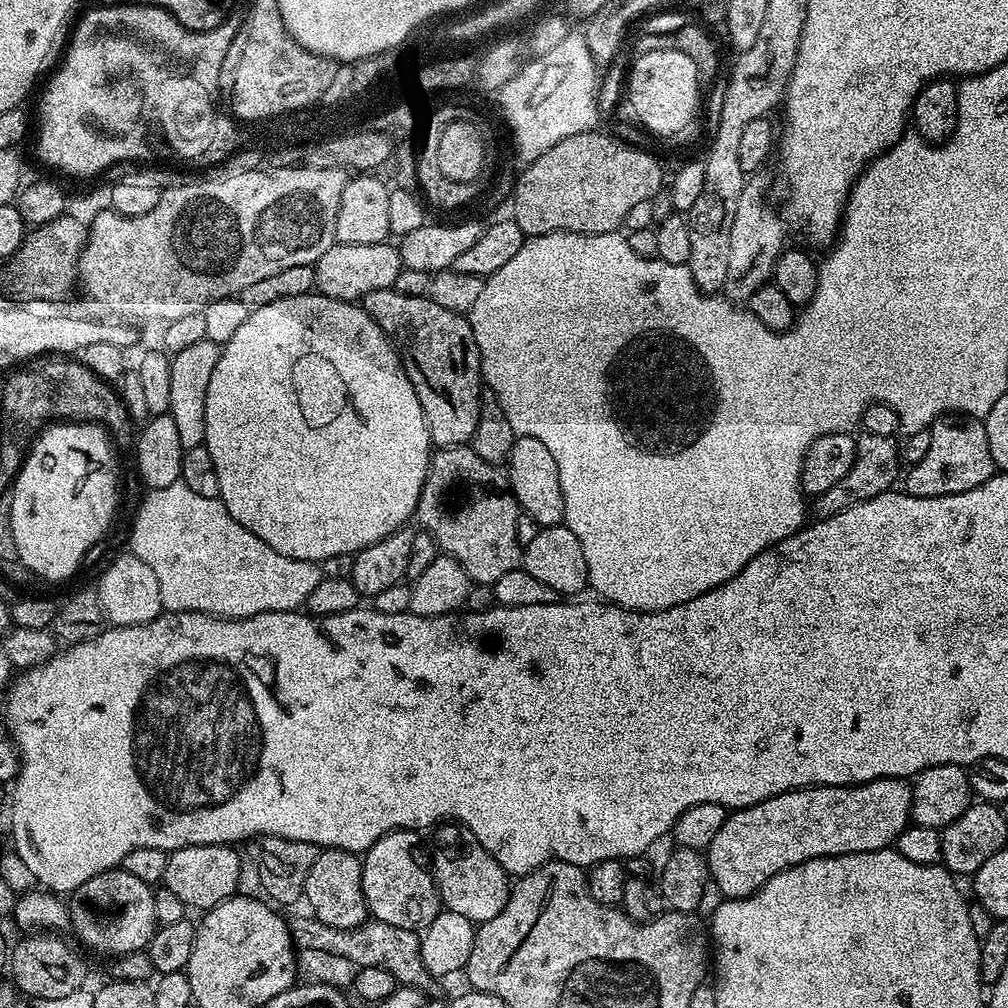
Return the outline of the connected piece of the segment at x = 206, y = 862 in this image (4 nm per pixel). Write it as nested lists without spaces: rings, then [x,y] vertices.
[[[203,844],[176,848],[168,853],[163,887],[170,890],[184,904],[185,909],[207,910],[218,902],[237,895],[240,884],[240,856],[235,847],[226,844]]]

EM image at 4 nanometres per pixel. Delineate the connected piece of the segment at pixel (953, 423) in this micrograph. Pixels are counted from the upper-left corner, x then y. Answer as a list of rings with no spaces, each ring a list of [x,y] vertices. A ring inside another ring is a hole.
[[[945,414],[939,416],[927,431],[930,434],[930,446],[923,458],[903,473],[903,491],[926,498],[962,494],[966,490],[974,490],[974,486],[982,486],[982,482],[996,475],[998,469],[994,458],[990,458],[990,442],[986,438],[983,419],[963,414]]]

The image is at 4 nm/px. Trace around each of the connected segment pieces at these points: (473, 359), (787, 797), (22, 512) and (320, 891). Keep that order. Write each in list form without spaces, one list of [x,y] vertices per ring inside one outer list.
[[[395,288],[374,290],[366,294],[362,307],[364,313],[377,324],[400,356],[402,366],[414,386],[414,394],[418,394],[418,402],[422,402],[428,436],[432,439],[433,445],[437,449],[467,445],[474,434],[474,426],[478,426],[478,410],[482,399],[480,351],[474,342],[474,330],[467,315],[446,310],[446,306],[438,306],[438,302],[429,300],[427,296],[398,294]]]
[[[887,776],[865,784],[817,784],[810,788],[793,788],[774,798],[766,798],[754,806],[729,811],[722,830],[706,849],[708,875],[718,884],[724,898],[737,900],[759,890],[774,874],[814,858],[862,854],[895,845],[898,834],[908,827],[912,819],[913,785],[907,779]]]
[[[56,422],[45,427],[41,431],[38,439],[31,445],[26,459],[20,466],[16,479],[10,488],[12,497],[12,529],[14,530],[14,546],[18,546],[16,560],[24,563],[36,576],[41,576],[44,580],[68,580],[80,568],[80,563],[84,560],[84,555],[103,538],[108,532],[108,527],[112,524],[112,519],[116,516],[116,464],[112,461],[113,441],[109,433],[95,424],[85,424],[83,422]]]
[[[341,848],[317,851],[314,866],[310,866],[310,874],[306,874],[303,899],[308,900],[307,911],[326,922],[326,926],[350,930],[364,923],[369,919],[370,913],[362,890],[361,857],[355,852],[347,852]]]

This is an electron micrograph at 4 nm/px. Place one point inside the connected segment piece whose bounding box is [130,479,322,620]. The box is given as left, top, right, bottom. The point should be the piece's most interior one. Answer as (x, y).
(204, 562)

